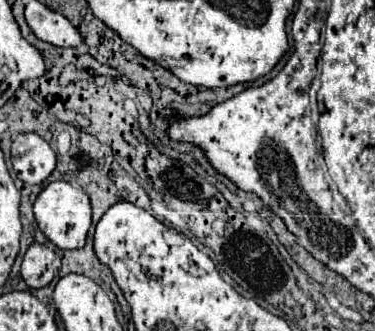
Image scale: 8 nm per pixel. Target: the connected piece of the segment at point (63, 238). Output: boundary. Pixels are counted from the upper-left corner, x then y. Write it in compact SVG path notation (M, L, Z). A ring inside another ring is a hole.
M51 182L43 188L33 204L35 220L39 230L59 248L73 250L83 248L87 240L87 232L91 228L91 200L85 190L71 186L69 182Z

